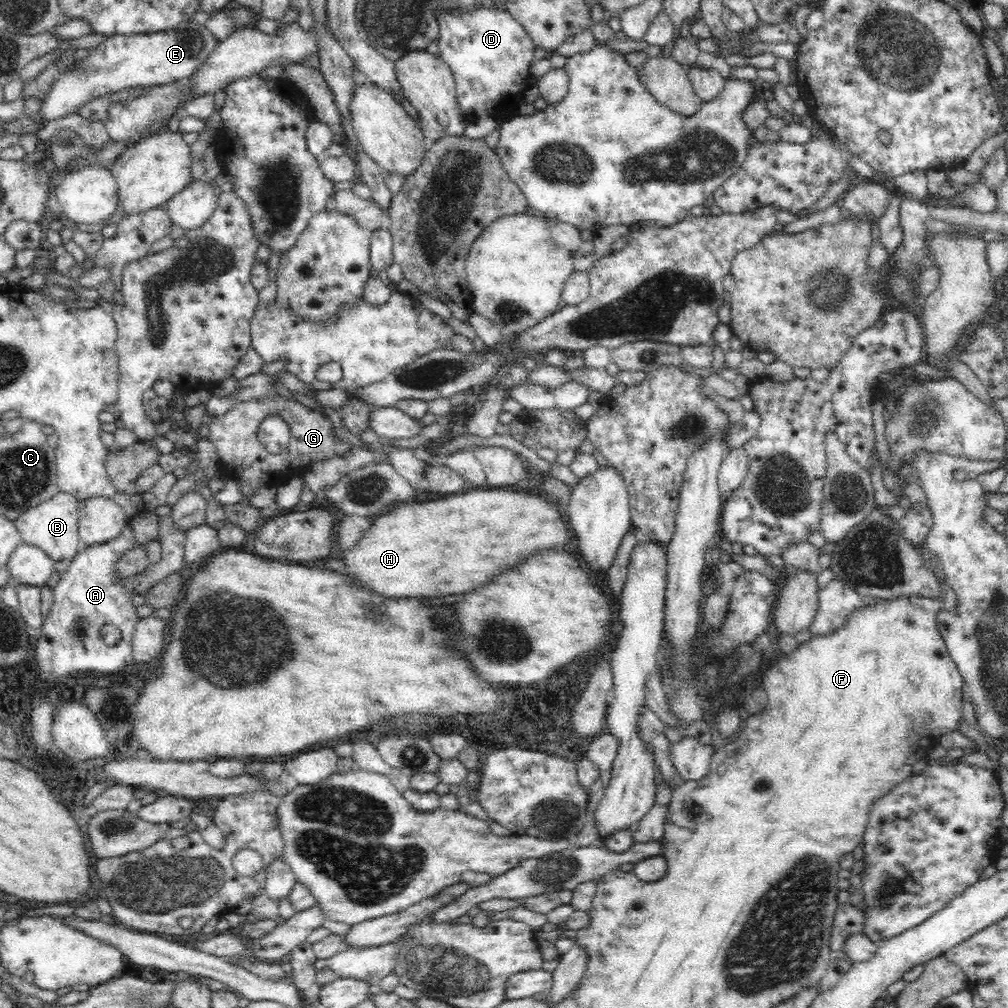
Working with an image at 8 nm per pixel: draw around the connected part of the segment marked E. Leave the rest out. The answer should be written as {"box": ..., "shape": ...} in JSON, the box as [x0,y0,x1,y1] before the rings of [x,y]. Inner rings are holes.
{"box":[41,19,220,120],"shape":[[[194,19],[160,32],[112,35],[90,51],[77,69],[64,73],[41,102],[41,118],[54,120],[76,112],[84,102],[108,92],[132,86],[157,87],[162,83],[189,78],[204,64],[220,42],[205,25]]]}

